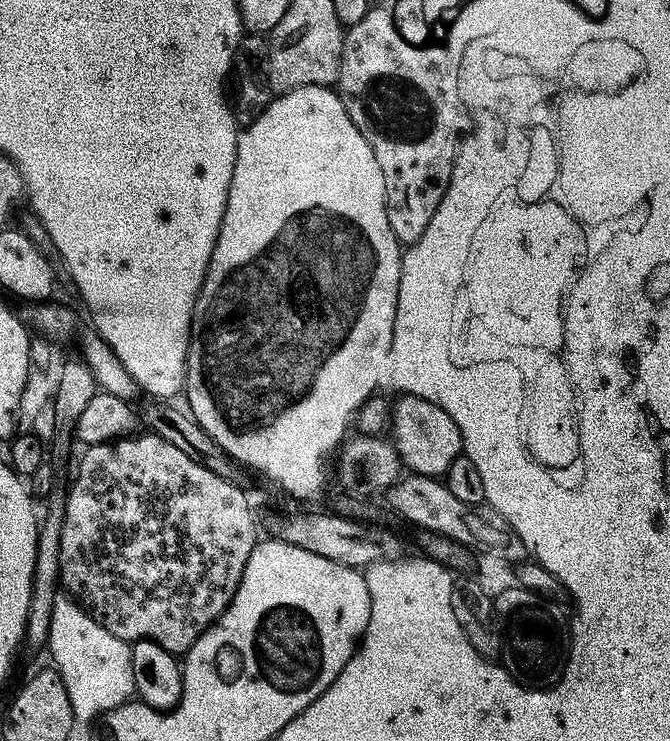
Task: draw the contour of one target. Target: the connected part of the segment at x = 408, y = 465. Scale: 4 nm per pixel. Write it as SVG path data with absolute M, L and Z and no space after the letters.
M401 395L399 399L392 409L390 440L403 467L418 476L447 477L450 466L457 464L465 455L464 439L454 418L450 418L446 410L434 406L434 402L426 402L417 396Z

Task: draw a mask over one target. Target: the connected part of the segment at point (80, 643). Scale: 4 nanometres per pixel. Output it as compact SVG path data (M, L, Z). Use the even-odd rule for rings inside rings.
M57 599L46 648L52 651L51 663L66 682L70 706L74 706L77 720L95 725L99 716L100 719L107 717L109 712L136 696L132 645L114 638L110 630L98 624L75 600Z

